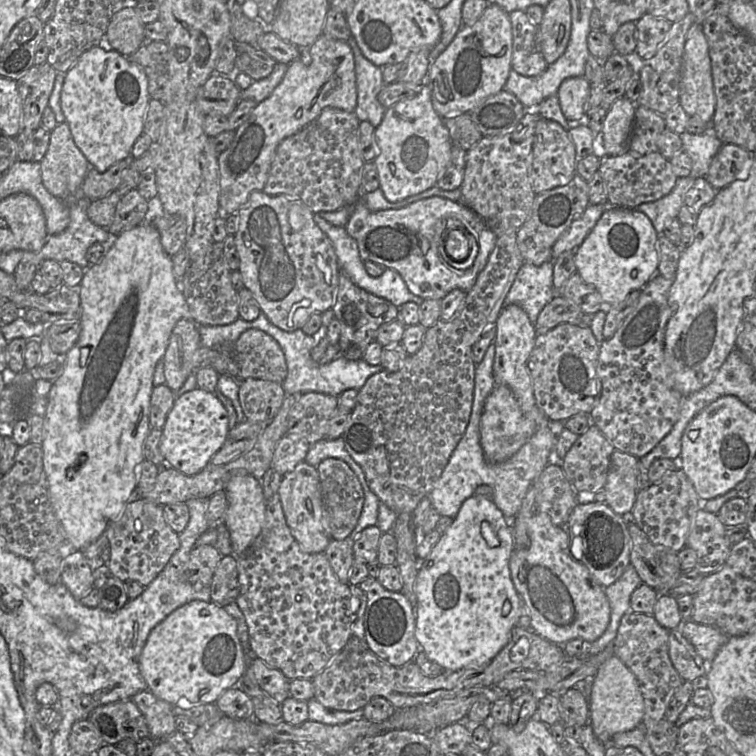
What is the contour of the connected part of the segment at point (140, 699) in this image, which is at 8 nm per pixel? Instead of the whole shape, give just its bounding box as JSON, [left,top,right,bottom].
[131,689,177,740]

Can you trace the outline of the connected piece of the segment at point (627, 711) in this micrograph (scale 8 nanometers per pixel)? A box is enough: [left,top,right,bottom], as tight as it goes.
[588,656,644,742]

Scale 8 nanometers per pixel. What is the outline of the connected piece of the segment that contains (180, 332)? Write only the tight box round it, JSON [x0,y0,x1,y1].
[164,319,201,392]

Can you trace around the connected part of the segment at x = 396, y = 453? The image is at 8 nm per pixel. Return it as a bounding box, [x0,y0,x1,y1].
[342,233,524,548]

